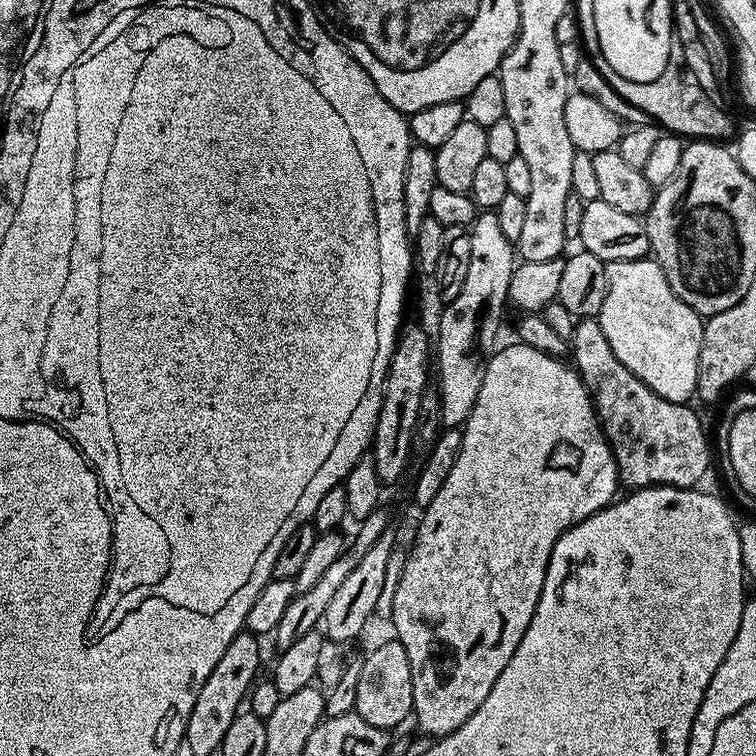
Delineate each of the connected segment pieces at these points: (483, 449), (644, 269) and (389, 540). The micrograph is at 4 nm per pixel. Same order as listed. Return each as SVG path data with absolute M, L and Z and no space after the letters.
M513 342L509 348L501 347L499 350L493 351L492 357L488 360L486 366L486 378L482 378L482 390L478 390L478 398L474 402L472 412L468 419L462 425L464 437L462 438L462 446L458 458L454 462L454 470L450 470L450 475L446 477L446 482L442 482L442 490L438 490L438 494L434 498L434 502L430 502L428 508L423 509L420 525L416 528L416 541L412 544L412 553L408 556L408 561L404 564L404 569L400 572L400 581L396 584L396 589L391 589L390 600L392 596L392 624L396 627L394 632L395 639L399 640L400 645L406 650L406 658L410 658L410 674L412 675L412 711L414 713L414 721L424 732L429 732L432 738L448 736L454 730L458 730L458 726L462 726L466 722L466 718L470 718L470 714L474 714L474 710L478 710L478 706L482 706L482 702L486 702L486 698L490 694L490 690L494 690L494 682L498 682L498 674L502 674L502 670L506 670L506 662L510 662L510 658L514 658L514 650L518 650L518 642L522 642L522 634L526 634L526 626L530 626L530 618L534 618L534 610L538 606L538 598L542 594L542 586L546 578L546 570L550 562L550 554L554 550L554 546L558 542L558 538L566 530L570 530L578 522L582 522L586 518L593 516L598 510L607 508L609 504L617 499L618 493L618 473L616 470L616 460L612 457L612 446L608 442L608 437L604 435L604 430L600 426L595 407L592 402L591 395L587 388L584 387L584 381L580 378L580 373L575 367L569 366L563 359L546 354L542 350L534 350L528 344Z
M655 259L610 260L606 267L608 289L598 319L610 350L654 394L675 404L688 404L696 396L704 320L674 294Z
M390 526L382 530L378 542L362 554L358 566L350 570L346 582L342 582L342 587L334 594L334 599L330 606L326 606L326 614L322 621L322 631L329 641L336 644L344 644L347 640L352 640L355 636L360 636L364 632L364 627L368 624L368 619L376 612L376 607L380 604L380 599L385 599L384 583L388 580L388 567L392 564L392 547L396 544L395 527Z

